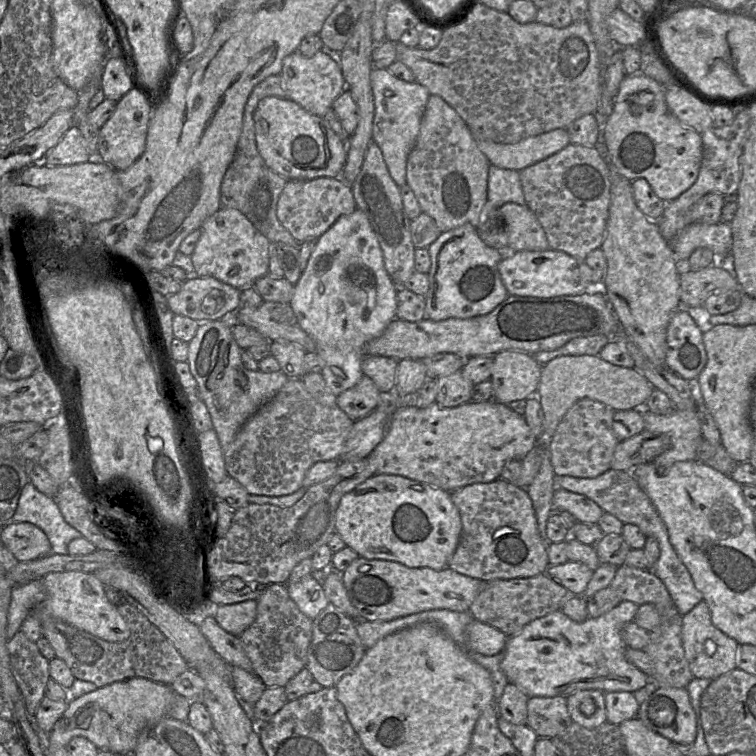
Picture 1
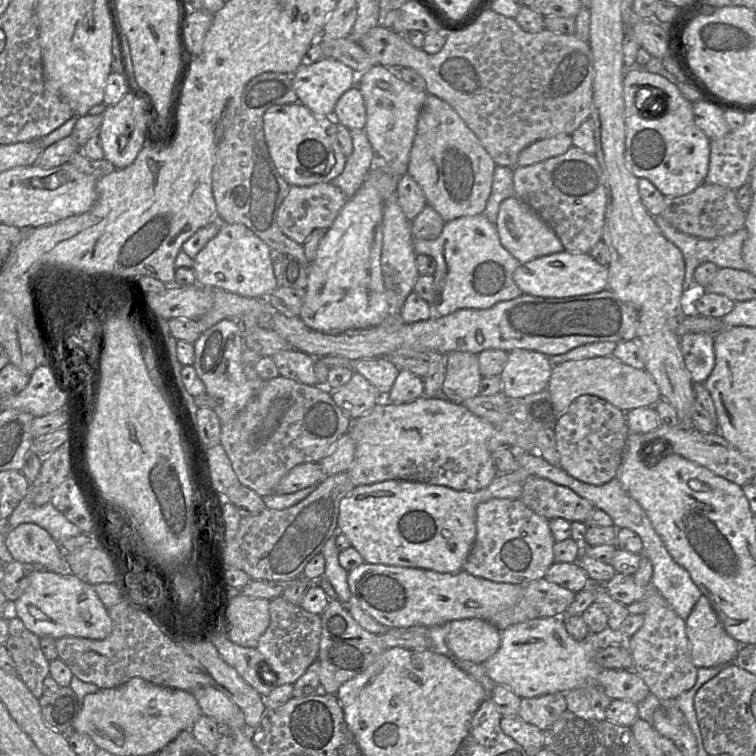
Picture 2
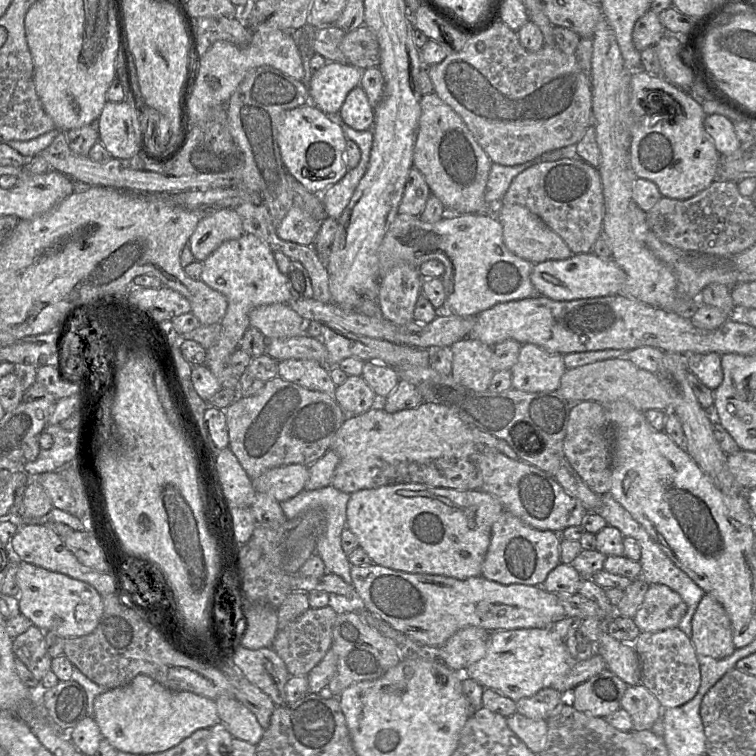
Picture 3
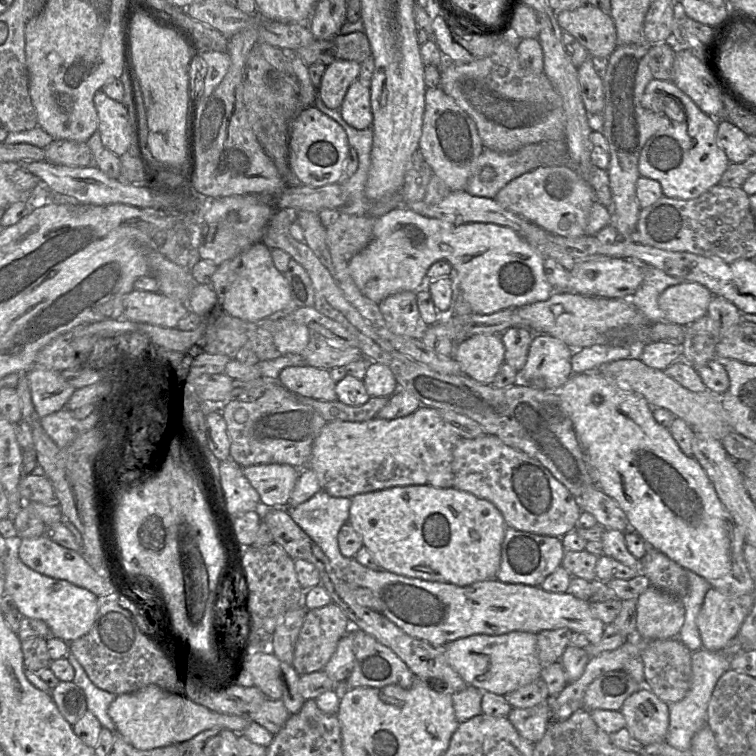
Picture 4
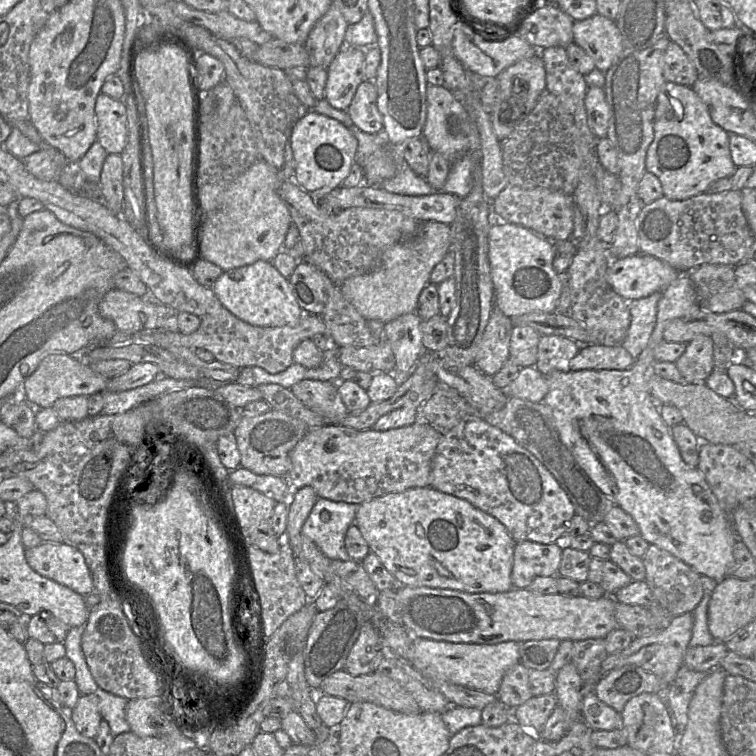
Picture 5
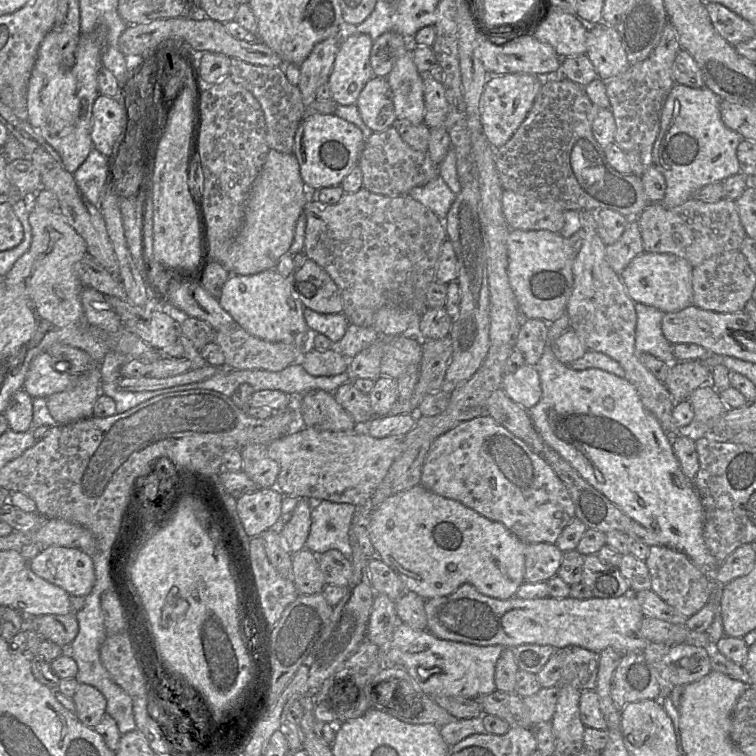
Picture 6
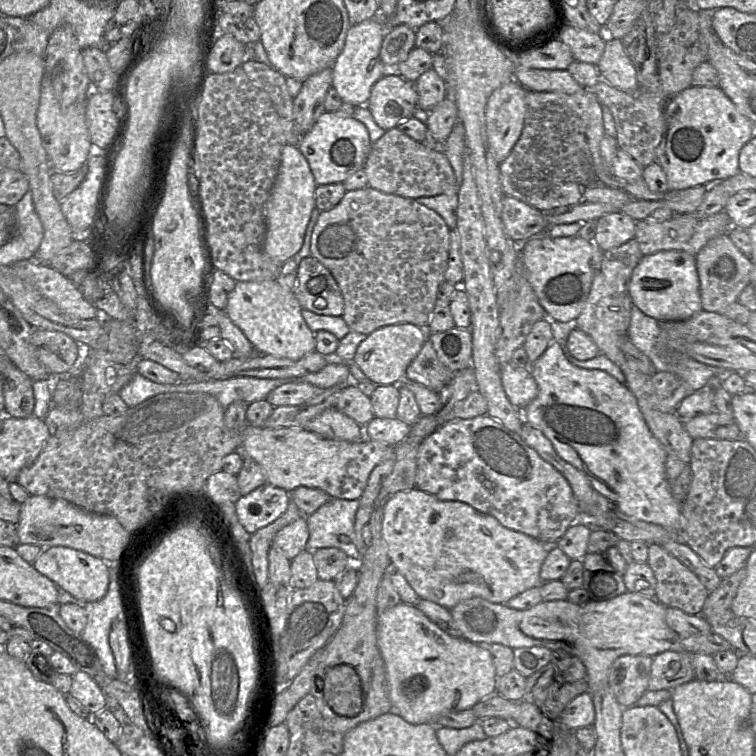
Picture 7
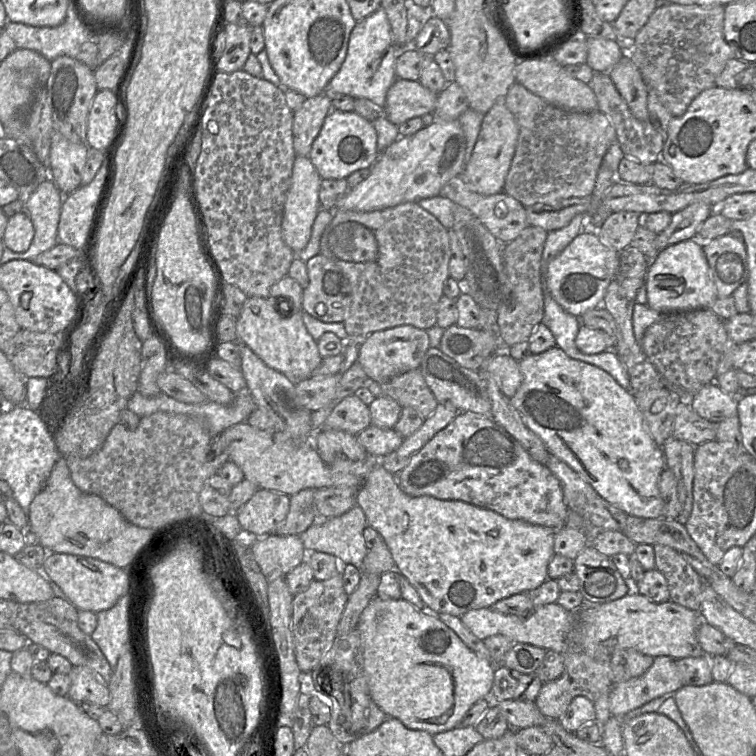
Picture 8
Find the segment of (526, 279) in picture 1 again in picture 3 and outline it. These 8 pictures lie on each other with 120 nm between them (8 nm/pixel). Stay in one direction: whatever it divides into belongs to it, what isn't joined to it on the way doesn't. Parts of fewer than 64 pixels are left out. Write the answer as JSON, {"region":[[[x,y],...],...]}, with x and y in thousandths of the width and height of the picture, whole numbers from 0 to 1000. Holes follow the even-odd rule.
{"region":[[[784,335],[757,336],[746,344],[724,344],[705,351],[702,374],[712,390],[733,398],[754,398],[824,389],[827,362],[808,343],[798,343]]]}

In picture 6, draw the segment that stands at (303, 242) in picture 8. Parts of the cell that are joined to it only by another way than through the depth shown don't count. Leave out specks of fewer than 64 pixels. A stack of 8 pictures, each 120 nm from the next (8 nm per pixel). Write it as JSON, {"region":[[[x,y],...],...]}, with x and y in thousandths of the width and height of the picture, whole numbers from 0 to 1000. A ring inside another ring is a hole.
{"region":[[[356,198],[328,257],[321,298],[299,332],[296,353],[304,362],[332,364],[364,356],[370,341],[381,335],[392,292],[410,263],[410,250],[398,235],[389,204]]]}

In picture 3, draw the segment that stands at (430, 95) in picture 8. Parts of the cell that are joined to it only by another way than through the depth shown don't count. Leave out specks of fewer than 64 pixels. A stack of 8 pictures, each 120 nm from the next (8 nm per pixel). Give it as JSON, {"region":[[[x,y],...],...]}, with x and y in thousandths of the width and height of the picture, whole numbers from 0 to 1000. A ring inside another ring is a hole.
{"region":[[[476,112],[460,122],[448,151],[455,163],[470,172],[492,172],[495,143],[489,140],[485,126]]]}

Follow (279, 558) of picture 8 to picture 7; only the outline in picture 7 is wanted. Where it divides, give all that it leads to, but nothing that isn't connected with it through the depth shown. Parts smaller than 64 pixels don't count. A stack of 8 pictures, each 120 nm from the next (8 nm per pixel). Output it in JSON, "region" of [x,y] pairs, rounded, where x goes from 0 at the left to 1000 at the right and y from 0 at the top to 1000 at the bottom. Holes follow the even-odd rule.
{"region":[[[398,683],[389,690],[374,697],[361,712],[358,724],[370,726],[384,742],[405,726],[405,718],[409,712],[405,684]]]}

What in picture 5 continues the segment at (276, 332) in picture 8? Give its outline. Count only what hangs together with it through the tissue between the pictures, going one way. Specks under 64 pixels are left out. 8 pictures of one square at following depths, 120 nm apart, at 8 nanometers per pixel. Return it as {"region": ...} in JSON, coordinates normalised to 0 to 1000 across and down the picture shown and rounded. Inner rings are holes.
{"region":[[[343,344],[295,358],[283,373],[280,385],[306,415],[335,431],[389,433],[403,413],[390,396],[381,368],[374,366],[357,345]]]}

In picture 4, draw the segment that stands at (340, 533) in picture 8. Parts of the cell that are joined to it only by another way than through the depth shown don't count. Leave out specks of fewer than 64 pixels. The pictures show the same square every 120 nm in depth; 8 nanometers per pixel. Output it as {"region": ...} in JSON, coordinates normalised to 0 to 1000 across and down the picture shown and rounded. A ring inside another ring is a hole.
{"region":[[[423,648],[406,663],[380,672],[384,684],[426,726],[448,761],[452,761],[452,755],[464,741],[452,734],[447,722],[447,705],[460,690],[464,664],[463,657],[440,657]]]}

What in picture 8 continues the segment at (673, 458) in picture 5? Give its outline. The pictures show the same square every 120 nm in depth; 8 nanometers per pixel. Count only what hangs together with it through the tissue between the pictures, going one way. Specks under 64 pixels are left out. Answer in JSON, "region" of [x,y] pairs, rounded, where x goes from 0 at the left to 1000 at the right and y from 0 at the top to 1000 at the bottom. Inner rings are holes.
{"region":[[[737,456],[713,468],[701,471],[685,478],[688,491],[692,495],[692,504],[685,516],[675,526],[677,536],[685,542],[694,561],[718,583],[728,601],[747,611],[762,623],[771,635],[778,638],[787,649],[802,663],[823,673],[832,681],[849,685],[873,685],[877,681],[878,664],[870,647],[870,634],[874,624],[881,618],[877,593],[872,590],[860,575],[852,560],[849,545],[847,544],[839,520],[825,515],[816,504],[800,489],[753,472]]]}

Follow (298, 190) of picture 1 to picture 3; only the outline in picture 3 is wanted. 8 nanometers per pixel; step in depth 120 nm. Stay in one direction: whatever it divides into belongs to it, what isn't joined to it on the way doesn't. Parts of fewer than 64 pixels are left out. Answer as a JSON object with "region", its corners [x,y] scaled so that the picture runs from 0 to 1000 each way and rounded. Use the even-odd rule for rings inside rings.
{"region":[[[386,270],[366,300],[370,315],[398,324],[411,324],[427,291],[417,291],[394,271]]]}

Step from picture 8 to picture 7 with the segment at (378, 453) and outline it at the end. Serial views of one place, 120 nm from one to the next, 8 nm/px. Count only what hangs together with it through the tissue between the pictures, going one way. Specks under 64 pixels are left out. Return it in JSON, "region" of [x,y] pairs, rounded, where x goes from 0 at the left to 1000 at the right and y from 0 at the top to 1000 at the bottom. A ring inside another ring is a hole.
{"region":[[[522,553],[491,554],[481,566],[481,579],[507,585],[516,590],[530,586],[541,574],[544,563]]]}

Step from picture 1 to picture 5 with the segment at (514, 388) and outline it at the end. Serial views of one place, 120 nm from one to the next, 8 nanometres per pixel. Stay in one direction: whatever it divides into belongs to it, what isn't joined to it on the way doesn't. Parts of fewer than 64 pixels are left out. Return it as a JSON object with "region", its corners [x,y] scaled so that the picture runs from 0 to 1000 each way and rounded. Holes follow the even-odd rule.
{"region":[[[714,444],[708,487],[718,496],[733,489],[751,492],[753,479],[766,466],[763,454],[745,444]]]}

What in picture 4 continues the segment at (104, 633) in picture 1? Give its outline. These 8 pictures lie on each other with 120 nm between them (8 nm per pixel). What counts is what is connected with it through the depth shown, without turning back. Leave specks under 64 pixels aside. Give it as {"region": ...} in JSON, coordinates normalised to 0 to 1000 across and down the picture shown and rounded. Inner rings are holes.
{"region":[[[17,724],[7,737],[5,749],[5,784],[17,790],[21,804],[32,816],[58,821],[67,841],[89,851],[111,841],[120,832],[130,808],[128,788],[122,783],[42,754],[28,742]]]}

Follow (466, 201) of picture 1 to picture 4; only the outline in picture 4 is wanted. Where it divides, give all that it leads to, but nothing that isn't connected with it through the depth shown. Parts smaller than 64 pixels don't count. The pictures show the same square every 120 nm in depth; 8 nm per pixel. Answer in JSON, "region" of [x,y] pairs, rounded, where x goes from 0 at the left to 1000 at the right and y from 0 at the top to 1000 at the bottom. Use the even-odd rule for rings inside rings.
{"region":[[[573,115],[563,116],[562,122],[562,146],[553,197],[571,229],[583,235],[595,253],[612,253],[640,193],[623,155],[582,115]]]}

